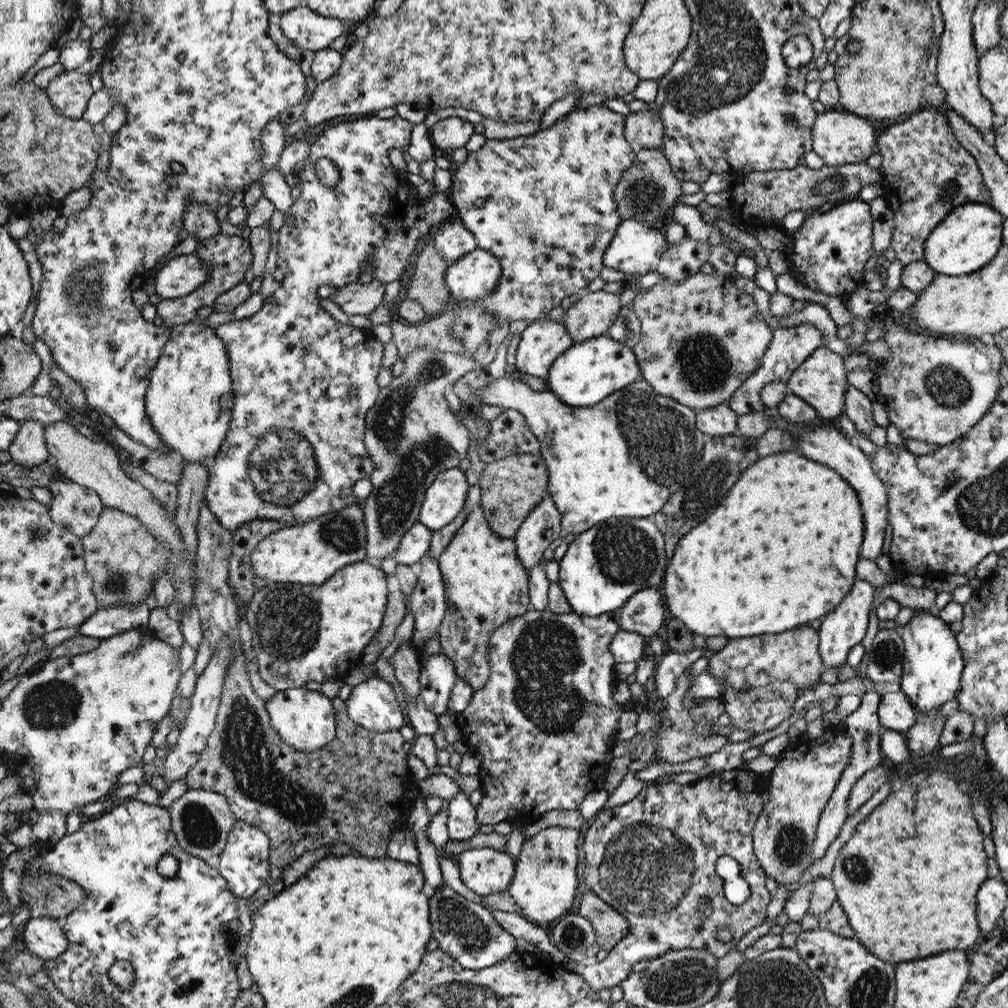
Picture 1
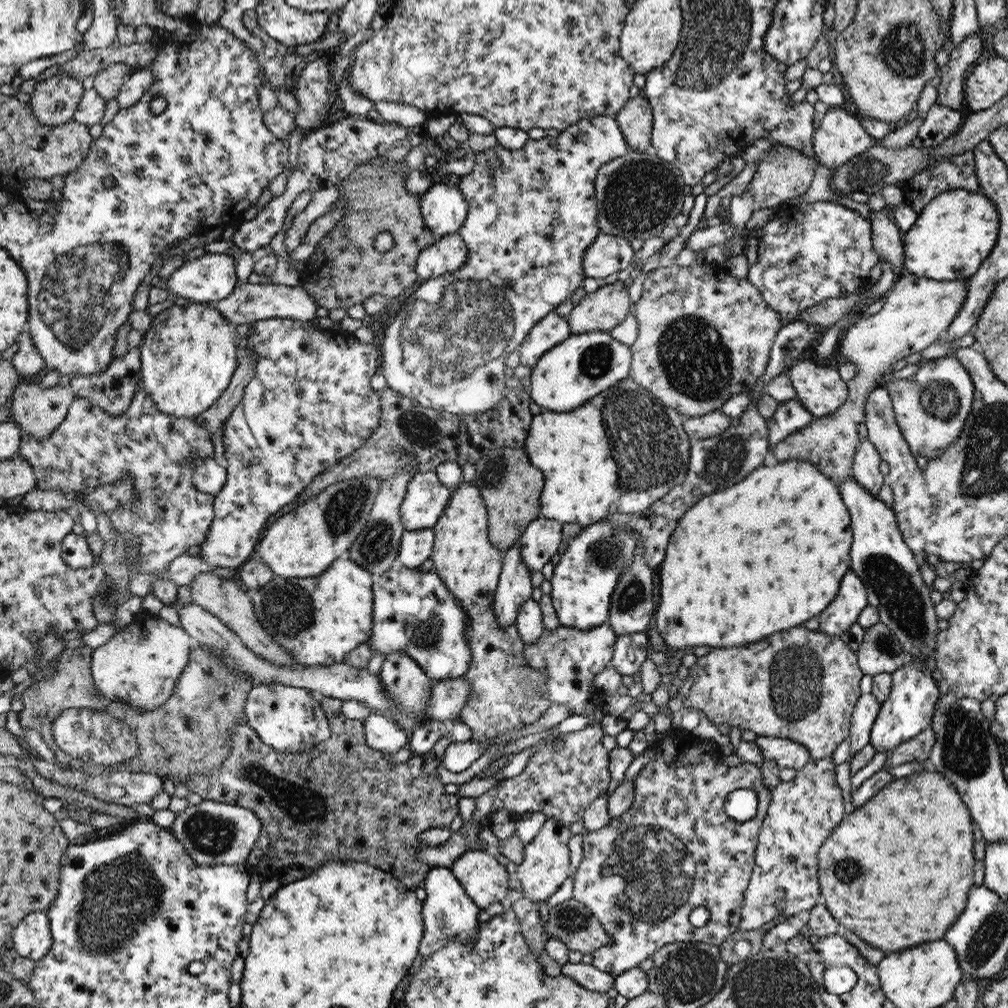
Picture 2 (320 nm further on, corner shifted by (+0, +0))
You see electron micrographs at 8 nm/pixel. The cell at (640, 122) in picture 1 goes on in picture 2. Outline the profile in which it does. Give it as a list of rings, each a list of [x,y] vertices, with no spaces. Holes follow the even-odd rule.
[[[644,96],[629,100],[625,107],[616,114],[616,120],[632,151],[651,150],[651,136],[654,134],[654,110]]]

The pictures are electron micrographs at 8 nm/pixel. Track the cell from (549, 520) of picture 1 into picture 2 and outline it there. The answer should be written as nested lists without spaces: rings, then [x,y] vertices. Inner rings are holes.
[[[516,542],[504,552],[502,574],[495,594],[494,611],[502,629],[515,624],[523,604],[530,600],[530,594],[530,570],[523,562]]]

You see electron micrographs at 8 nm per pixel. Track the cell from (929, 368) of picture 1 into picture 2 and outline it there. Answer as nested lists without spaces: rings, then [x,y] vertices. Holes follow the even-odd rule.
[[[944,356],[930,359],[913,377],[890,382],[883,380],[882,385],[889,392],[894,420],[898,422],[903,439],[914,455],[921,454],[930,460],[940,456],[945,448],[956,442],[971,414],[974,383],[957,358]]]

